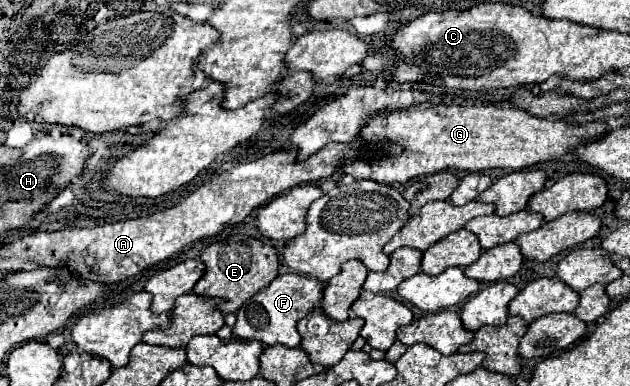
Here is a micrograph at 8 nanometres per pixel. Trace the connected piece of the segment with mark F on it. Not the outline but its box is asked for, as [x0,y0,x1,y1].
[232,274,322,348]

